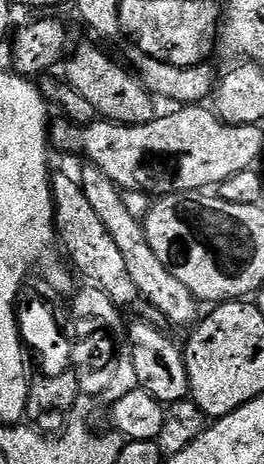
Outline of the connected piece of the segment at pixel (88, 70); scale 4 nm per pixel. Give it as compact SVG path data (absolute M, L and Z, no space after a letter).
M89 42L79 46L77 44L72 51L72 56L73 60L69 62L67 60L64 63L64 66L66 65L65 80L81 96L90 101L91 106L95 108L102 119L128 126L139 126L156 117L156 99L138 75L129 74L121 65L115 63L109 55Z

